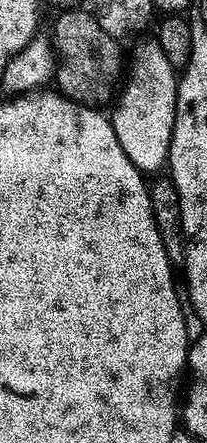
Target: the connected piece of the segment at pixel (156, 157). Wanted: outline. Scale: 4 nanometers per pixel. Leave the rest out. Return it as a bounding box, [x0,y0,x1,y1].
[111,36,178,171]

